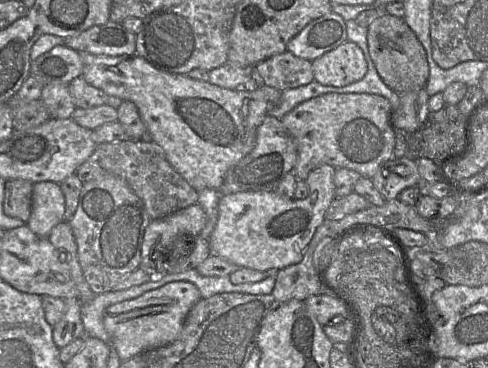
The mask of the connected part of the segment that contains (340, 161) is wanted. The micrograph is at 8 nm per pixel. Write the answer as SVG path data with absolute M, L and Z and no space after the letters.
M327 93L296 106L281 122L296 144L297 179L306 180L311 171L323 165L350 169L371 179L387 161L398 159L393 158L396 136L392 112L388 99L368 93Z

